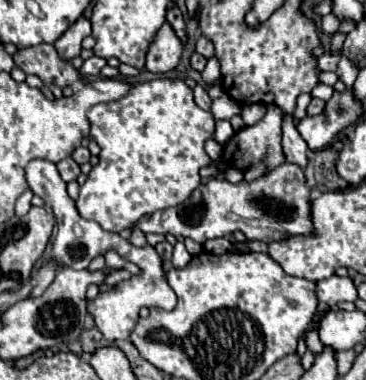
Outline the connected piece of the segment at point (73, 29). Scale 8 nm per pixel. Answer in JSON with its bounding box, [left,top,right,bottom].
[55,16,91,60]

